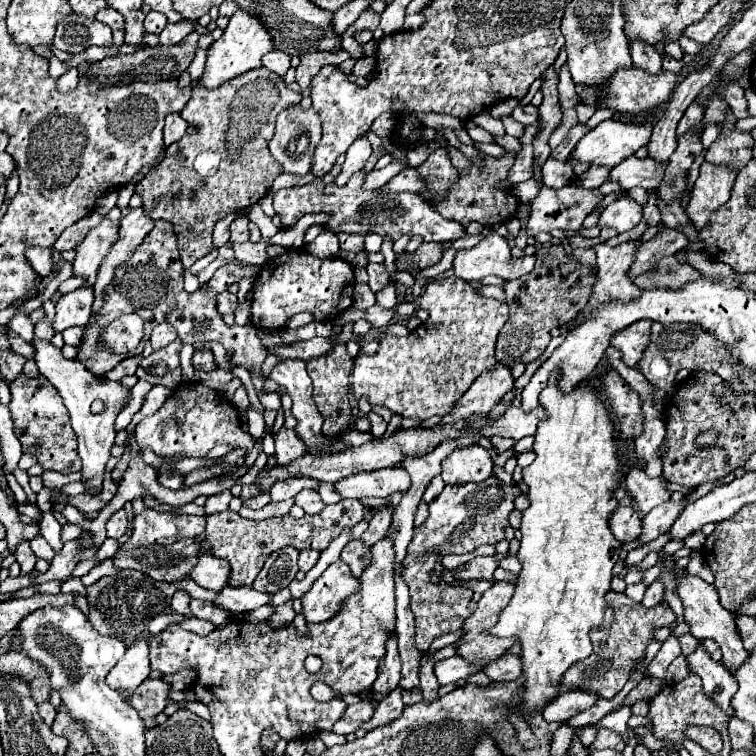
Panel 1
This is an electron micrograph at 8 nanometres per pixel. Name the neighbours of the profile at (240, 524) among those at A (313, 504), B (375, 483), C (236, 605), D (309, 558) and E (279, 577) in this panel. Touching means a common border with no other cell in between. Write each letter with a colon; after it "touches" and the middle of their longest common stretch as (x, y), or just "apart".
A: touches (318, 512)
B: touches (351, 498)
C: touches (239, 585)
D: touches (310, 548)
E: touches (269, 555)

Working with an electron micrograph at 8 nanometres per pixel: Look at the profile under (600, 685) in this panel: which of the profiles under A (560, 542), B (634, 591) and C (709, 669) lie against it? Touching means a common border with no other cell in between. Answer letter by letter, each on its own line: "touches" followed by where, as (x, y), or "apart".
A: touches (590, 637)
B: touches (630, 598)
C: apart

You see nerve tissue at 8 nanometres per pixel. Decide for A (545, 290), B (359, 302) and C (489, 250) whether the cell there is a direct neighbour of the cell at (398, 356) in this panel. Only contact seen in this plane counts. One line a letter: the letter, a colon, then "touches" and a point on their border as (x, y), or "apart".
A: touches (500, 330)
B: apart
C: touches (464, 279)

